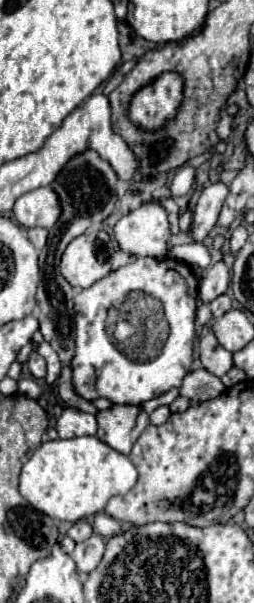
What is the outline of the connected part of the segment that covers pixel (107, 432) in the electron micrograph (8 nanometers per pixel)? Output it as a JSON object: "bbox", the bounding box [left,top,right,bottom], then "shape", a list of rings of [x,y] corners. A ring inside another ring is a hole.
{"bbox":[95,406,149,454],"shape":[[[111,406],[107,410],[99,410],[95,414],[97,424],[99,424],[99,432],[97,438],[103,440],[105,444],[109,444],[111,448],[115,448],[121,454],[129,454],[133,444],[137,442],[137,438],[141,436],[141,432],[147,428],[149,424],[149,416],[141,406]]]}

